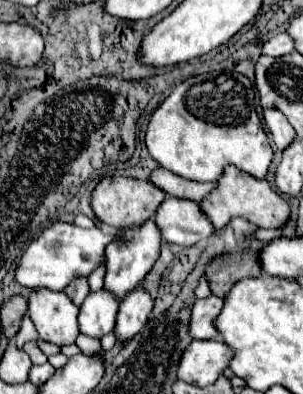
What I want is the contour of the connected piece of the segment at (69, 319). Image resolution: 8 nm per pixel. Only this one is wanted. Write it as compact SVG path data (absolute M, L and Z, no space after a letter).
M47 288L31 290L29 314L37 326L39 338L57 346L73 344L79 334L77 314L79 308L65 292L53 292Z

